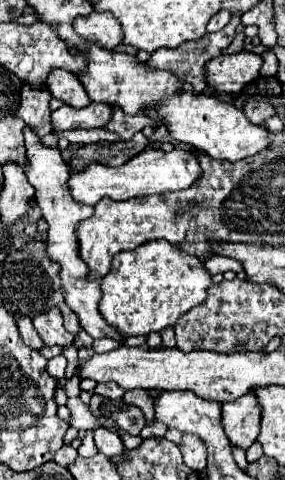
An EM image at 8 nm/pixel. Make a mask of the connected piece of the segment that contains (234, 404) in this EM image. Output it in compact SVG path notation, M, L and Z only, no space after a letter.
M251 393L221 405L221 423L235 447L247 449L251 443L255 443L259 435L259 419L259 405Z

